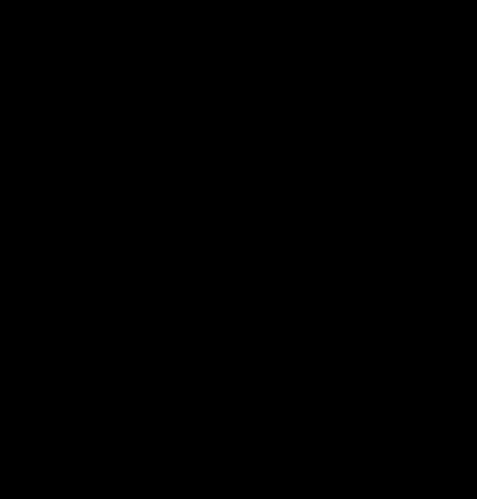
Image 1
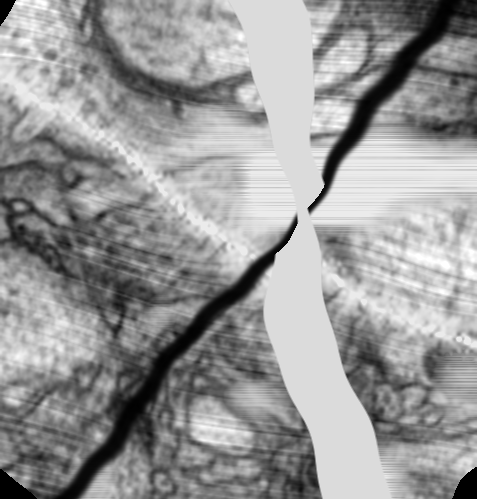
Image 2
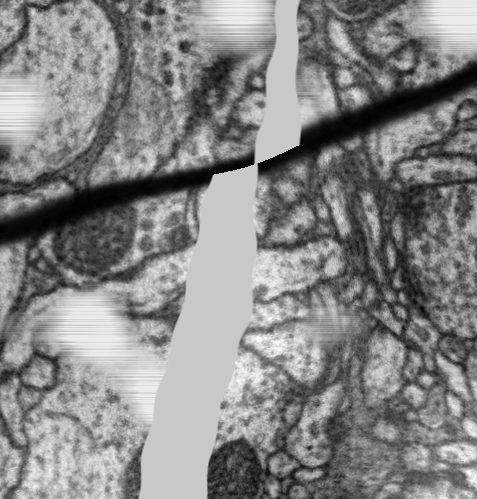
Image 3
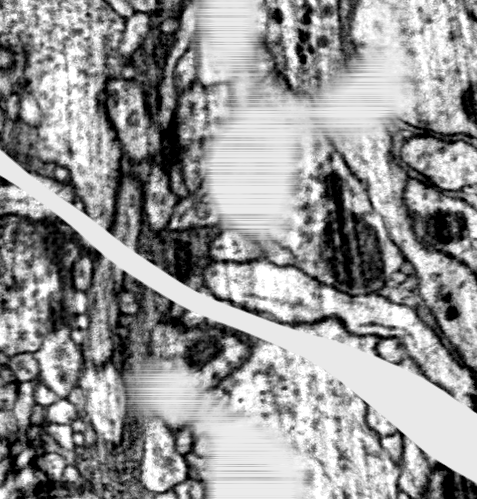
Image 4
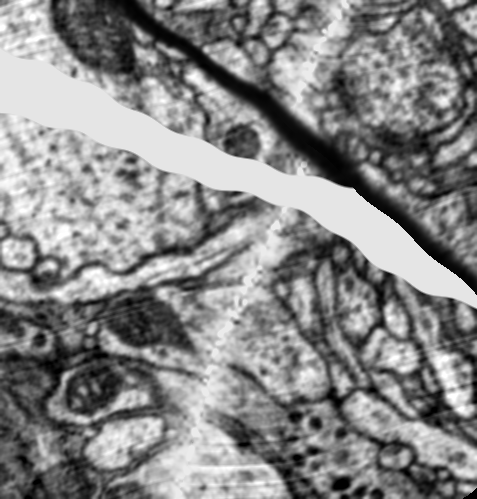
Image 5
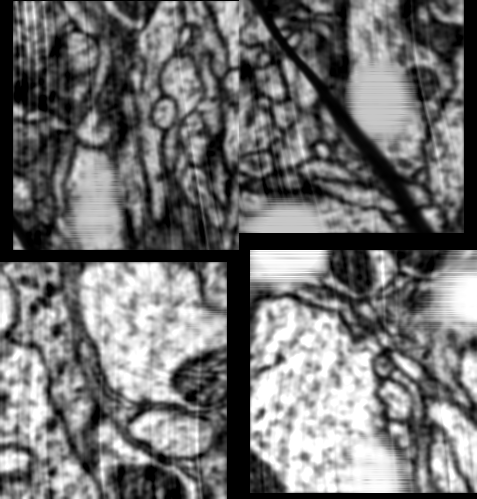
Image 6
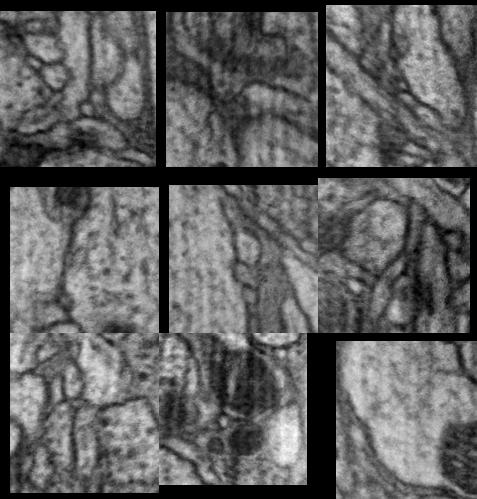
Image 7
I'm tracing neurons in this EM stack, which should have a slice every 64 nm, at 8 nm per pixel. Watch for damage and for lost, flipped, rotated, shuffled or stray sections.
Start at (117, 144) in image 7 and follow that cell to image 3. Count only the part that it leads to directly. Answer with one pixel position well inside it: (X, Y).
(462, 452)

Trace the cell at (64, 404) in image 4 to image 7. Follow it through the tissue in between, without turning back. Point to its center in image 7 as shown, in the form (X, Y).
(54, 75)

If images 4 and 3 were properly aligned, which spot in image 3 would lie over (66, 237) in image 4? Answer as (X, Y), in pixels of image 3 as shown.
(404, 203)

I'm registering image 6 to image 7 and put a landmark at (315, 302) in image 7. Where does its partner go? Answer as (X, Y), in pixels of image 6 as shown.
(473, 463)

